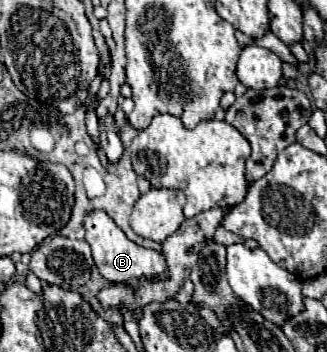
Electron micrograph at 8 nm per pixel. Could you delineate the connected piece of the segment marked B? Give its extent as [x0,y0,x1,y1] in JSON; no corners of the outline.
[85,211,167,287]

